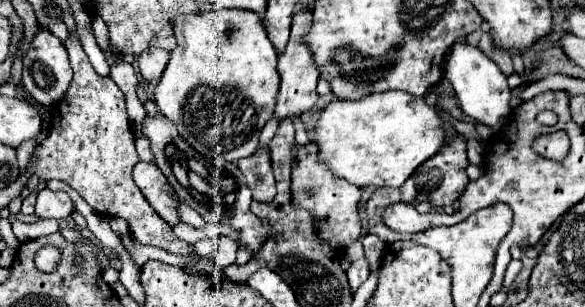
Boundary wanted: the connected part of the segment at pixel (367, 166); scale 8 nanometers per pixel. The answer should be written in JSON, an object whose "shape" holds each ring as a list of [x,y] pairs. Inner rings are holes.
{"shape":[[[400,90],[384,94],[368,94],[362,100],[334,98],[322,112],[314,130],[314,142],[318,146],[318,162],[332,170],[338,178],[348,180],[354,186],[388,186],[398,188],[406,182],[416,166],[434,156],[444,144],[444,126],[434,106],[428,106],[422,96],[412,96]]]}

